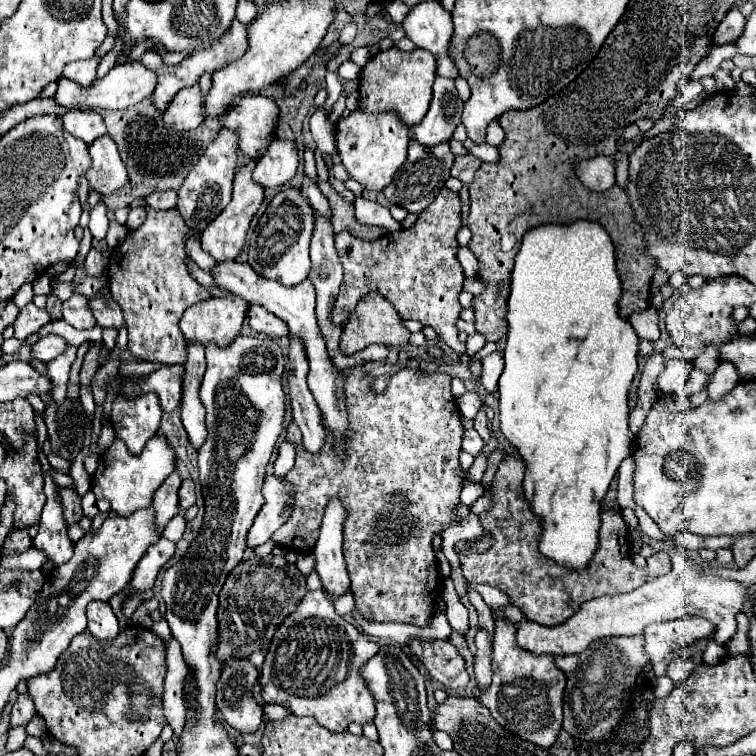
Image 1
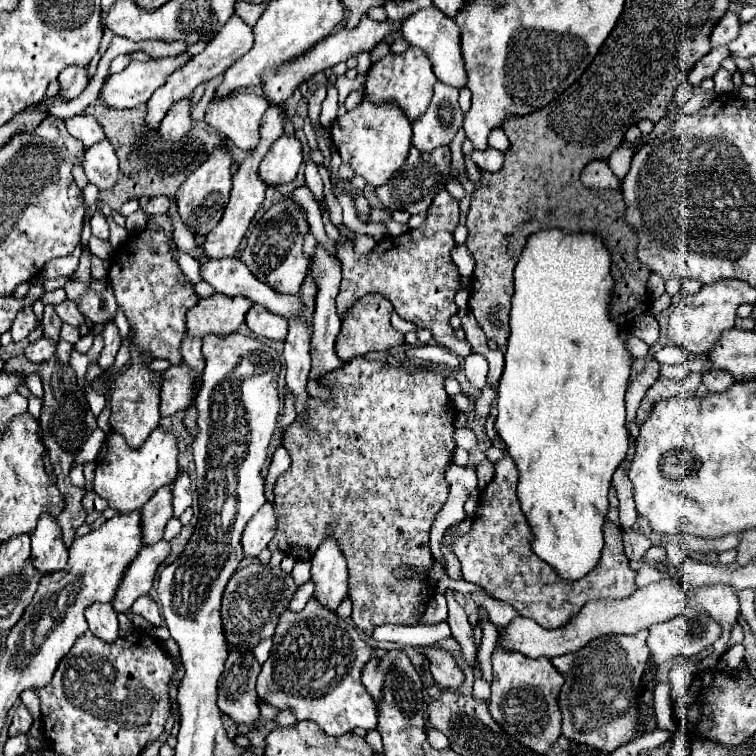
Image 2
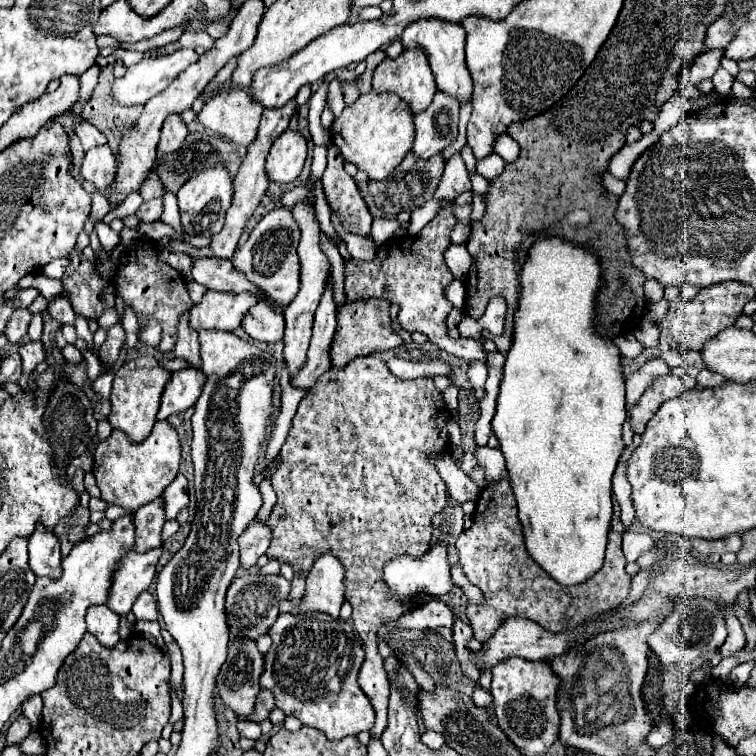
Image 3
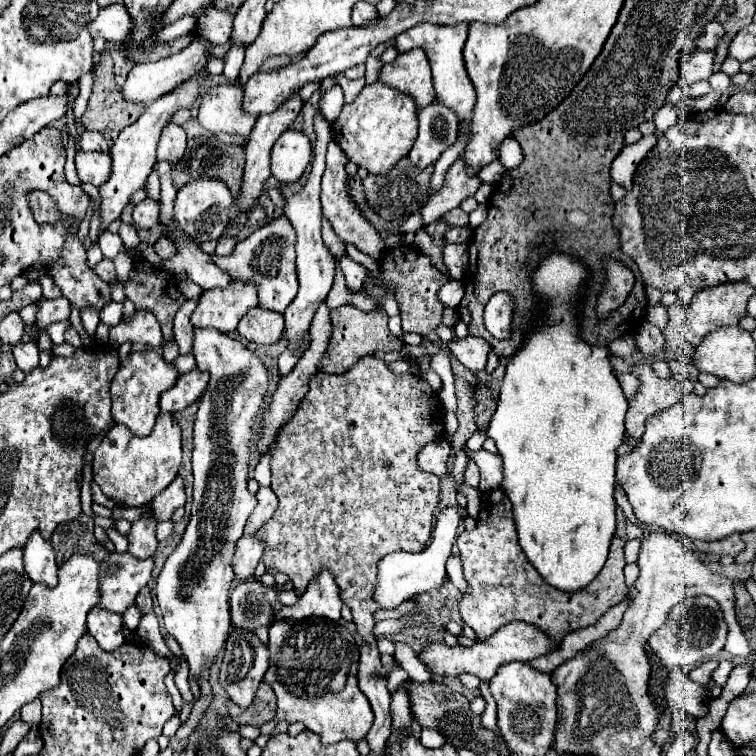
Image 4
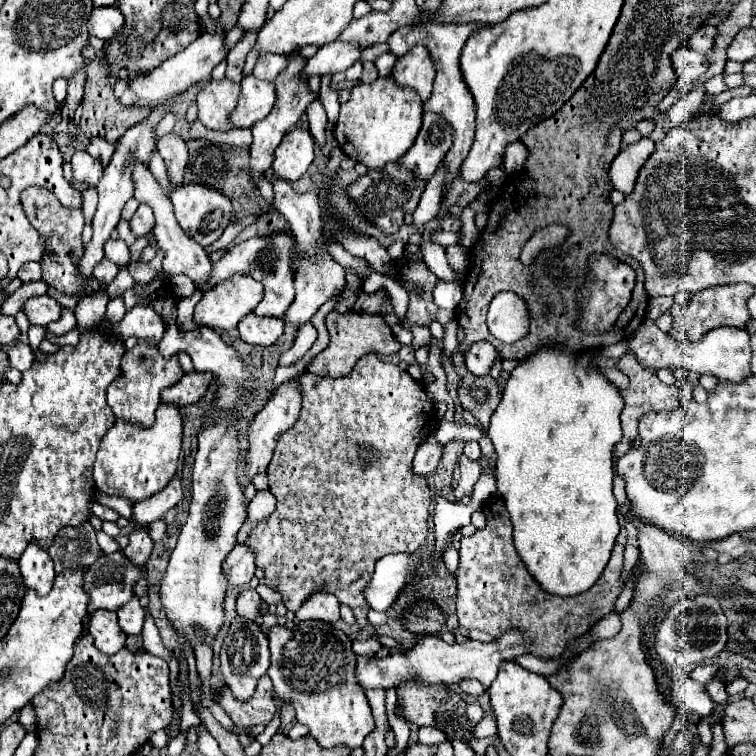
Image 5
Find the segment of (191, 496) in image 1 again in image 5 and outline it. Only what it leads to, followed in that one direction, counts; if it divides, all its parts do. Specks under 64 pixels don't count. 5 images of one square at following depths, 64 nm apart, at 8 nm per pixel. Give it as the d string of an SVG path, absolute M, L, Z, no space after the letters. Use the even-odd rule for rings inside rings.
M176 476L170 480L170 484L164 490L160 490L152 498L136 502L132 508L132 520L138 524L150 524L150 522L162 520L162 516L170 508L178 506L182 502L182 498L184 498L182 484L180 484L180 478Z

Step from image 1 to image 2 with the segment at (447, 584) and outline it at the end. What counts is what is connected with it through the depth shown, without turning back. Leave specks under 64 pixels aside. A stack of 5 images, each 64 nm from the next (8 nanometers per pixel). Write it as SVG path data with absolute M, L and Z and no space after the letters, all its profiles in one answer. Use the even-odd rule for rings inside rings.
M454 590L444 592L446 602L448 602L448 624L452 628L452 636L458 640L462 646L462 656L468 660L470 666L474 666L474 656L476 656L476 644L474 644L474 632L468 622L468 616L464 608L456 602Z

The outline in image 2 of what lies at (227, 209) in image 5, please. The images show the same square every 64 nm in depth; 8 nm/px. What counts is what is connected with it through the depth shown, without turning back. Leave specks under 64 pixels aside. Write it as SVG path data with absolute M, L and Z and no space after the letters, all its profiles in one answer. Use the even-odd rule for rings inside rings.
M222 144L206 158L206 162L202 162L200 168L196 168L186 178L186 182L176 192L178 214L192 234L204 236L218 224L218 220L228 204L228 196L230 196L230 188L232 188L232 164L234 164L232 156L228 154L226 144Z

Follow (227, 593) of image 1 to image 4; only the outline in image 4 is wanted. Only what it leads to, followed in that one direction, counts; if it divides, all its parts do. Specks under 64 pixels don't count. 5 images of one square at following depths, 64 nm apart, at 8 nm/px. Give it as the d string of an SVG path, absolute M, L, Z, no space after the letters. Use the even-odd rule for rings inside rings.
M256 578L240 580L230 592L230 618L232 626L256 632L274 622L272 604L278 600L282 586L266 586Z

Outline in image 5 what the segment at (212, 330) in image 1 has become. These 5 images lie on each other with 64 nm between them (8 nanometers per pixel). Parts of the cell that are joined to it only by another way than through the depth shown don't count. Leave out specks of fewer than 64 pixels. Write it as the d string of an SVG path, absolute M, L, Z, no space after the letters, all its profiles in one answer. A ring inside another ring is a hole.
M232 276L208 292L196 304L194 320L198 326L232 330L262 300L262 284L250 276Z

